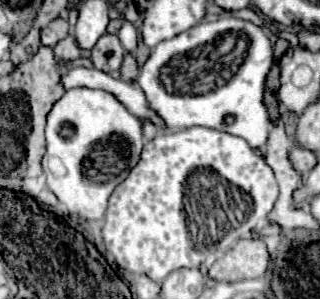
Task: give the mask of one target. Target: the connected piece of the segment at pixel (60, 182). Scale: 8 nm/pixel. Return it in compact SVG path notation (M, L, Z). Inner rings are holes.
M71 88L65 90L47 114L45 138L47 152L41 166L47 176L47 188L71 214L85 220L101 220L111 192L139 160L143 148L139 118L135 118L111 92ZM63 126L69 126L69 136L61 136Z

